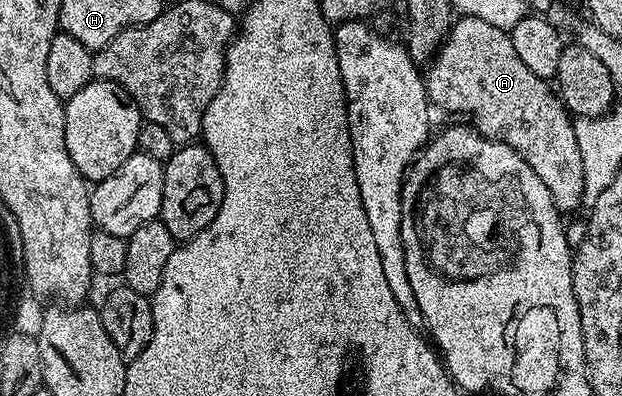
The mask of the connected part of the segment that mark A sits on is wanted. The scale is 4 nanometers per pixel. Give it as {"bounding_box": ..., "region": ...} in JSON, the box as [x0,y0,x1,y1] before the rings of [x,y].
{"bounding_box":[425,16,585,213],"region":[[[459,16],[452,23],[451,32],[440,46],[435,59],[426,65],[425,83],[427,99],[436,109],[475,112],[470,120],[475,131],[490,140],[508,144],[514,152],[521,154],[521,158],[533,166],[533,174],[545,182],[545,190],[549,190],[560,213],[575,212],[585,204],[585,172],[581,170],[581,150],[577,150],[573,117],[559,99],[556,89],[548,81],[537,78],[537,74],[533,74],[525,67],[525,62],[521,62],[517,50],[513,50],[510,35],[504,29],[489,26],[489,22],[481,22],[481,18]]]}

